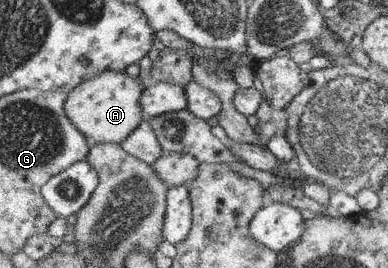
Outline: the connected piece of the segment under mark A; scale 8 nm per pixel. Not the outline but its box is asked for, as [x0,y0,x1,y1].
[66,72,146,145]

